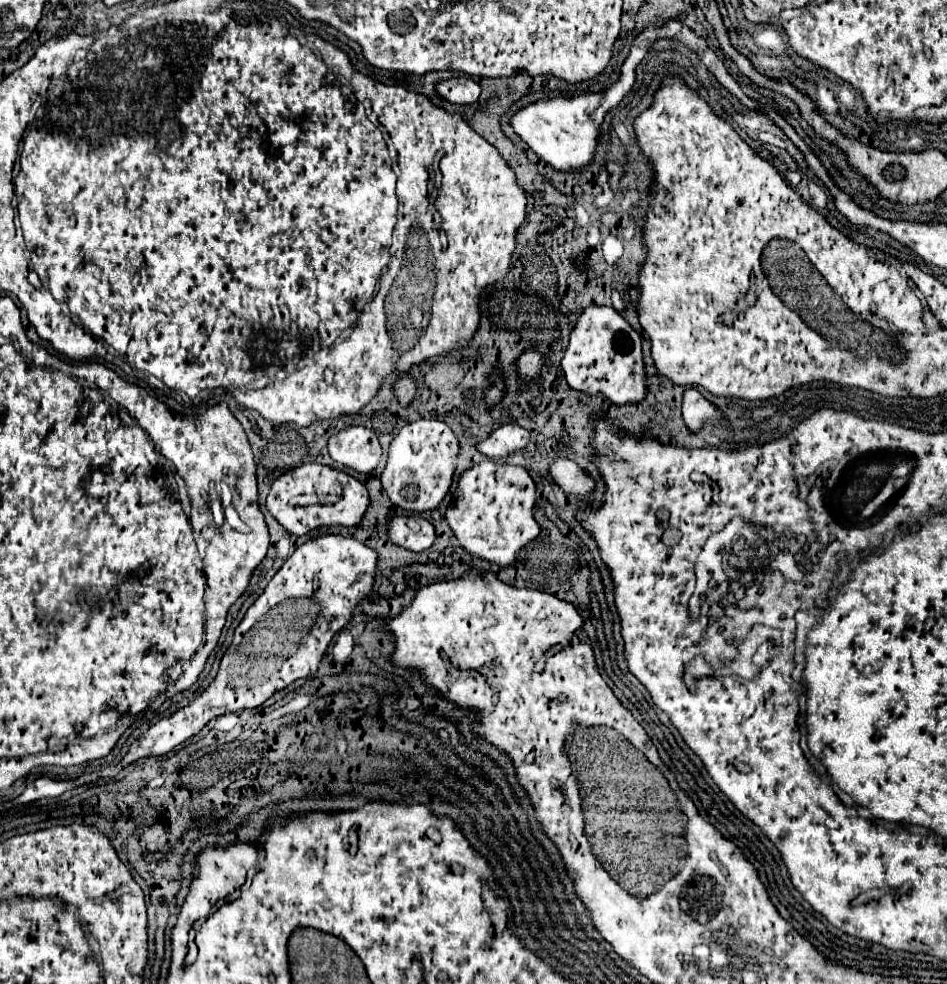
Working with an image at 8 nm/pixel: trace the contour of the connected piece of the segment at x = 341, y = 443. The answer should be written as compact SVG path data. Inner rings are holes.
M347 427L329 439L329 455L351 471L373 471L381 457L379 439L371 429Z

